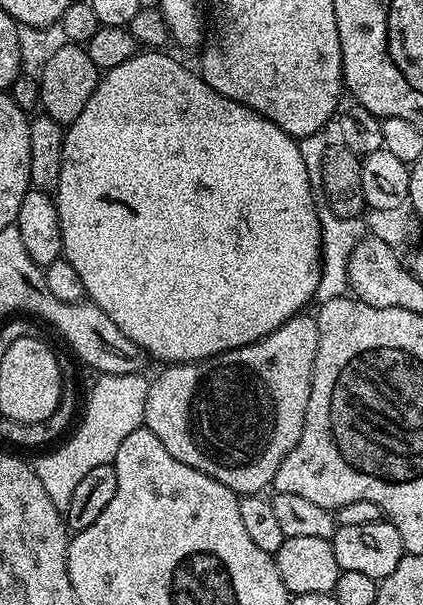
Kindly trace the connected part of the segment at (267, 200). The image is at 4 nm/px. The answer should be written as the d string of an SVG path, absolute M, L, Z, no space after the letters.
M142 50L132 58L120 62L120 66L105 69L104 75L99 79L96 90L92 94L92 98L88 98L88 103L84 105L84 110L80 110L76 122L72 122L65 129L64 162L60 162L56 203L60 214L60 230L62 231L62 255L68 262L72 262L72 267L76 269L76 274L80 274L80 282L84 282L86 296L100 310L104 310L104 314L108 314L108 318L112 318L112 322L116 322L116 326L120 326L123 334L132 342L136 342L136 346L140 346L147 357L154 359L155 356L156 359L166 360L162 362L169 362L170 364L188 364L195 360L207 360L209 356L219 356L220 353L228 350L243 348L268 334L272 334L272 330L284 326L284 322L288 322L293 316L299 315L305 309L302 307L310 299L313 301L317 297L320 274L322 273L322 221L320 219L320 208L314 205L316 188L308 178L304 158L300 158L298 140L293 136L289 136L284 130L280 130L280 126L276 126L276 122L264 118L256 110L252 110L240 102L232 102L232 98L224 98L224 94L216 94L216 90L212 90L212 86L205 84L197 71L189 72L180 61L173 60L172 57L165 56L166 54L162 50Z

